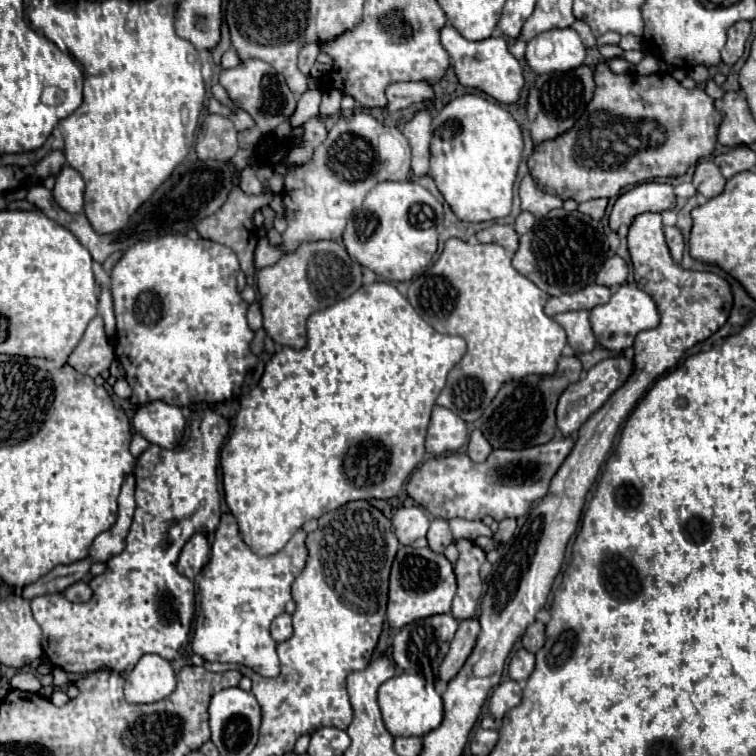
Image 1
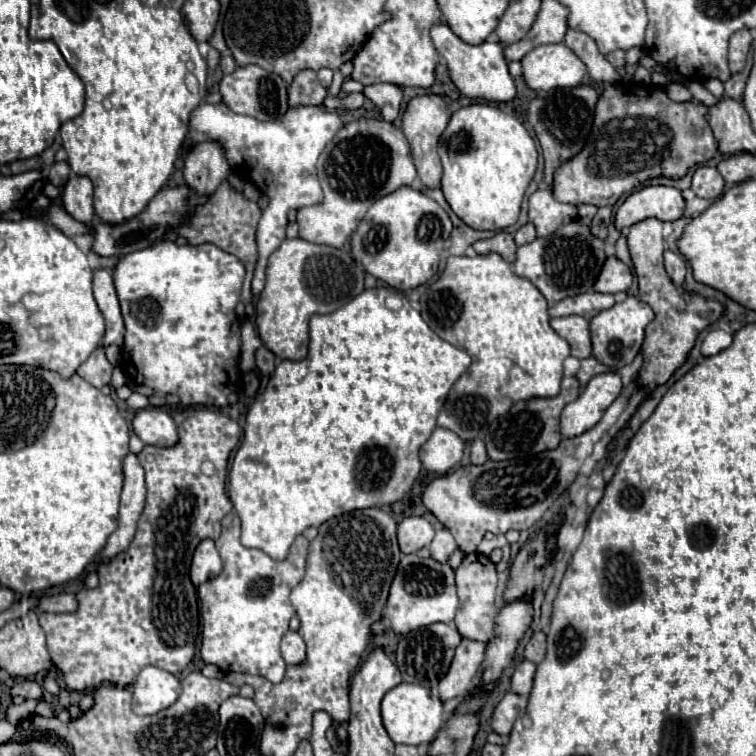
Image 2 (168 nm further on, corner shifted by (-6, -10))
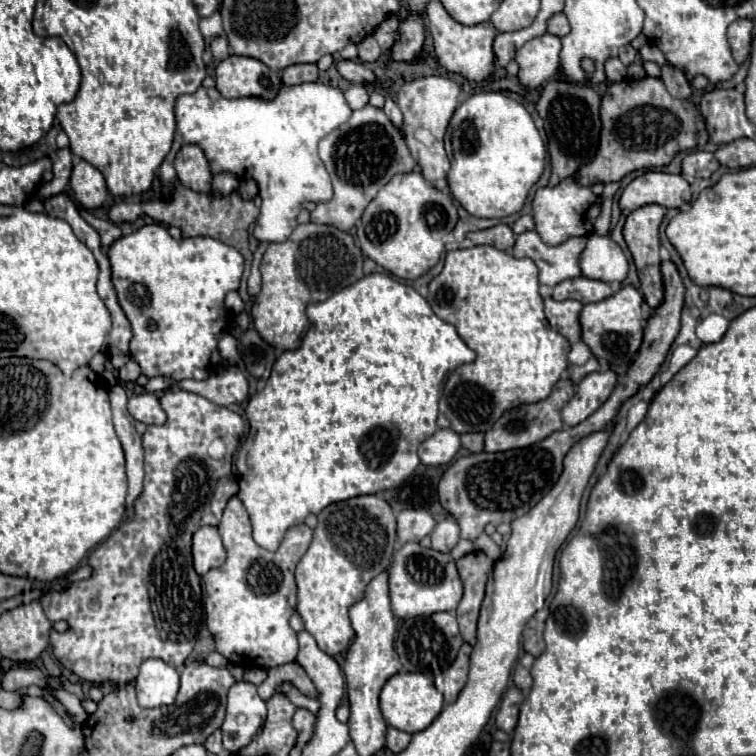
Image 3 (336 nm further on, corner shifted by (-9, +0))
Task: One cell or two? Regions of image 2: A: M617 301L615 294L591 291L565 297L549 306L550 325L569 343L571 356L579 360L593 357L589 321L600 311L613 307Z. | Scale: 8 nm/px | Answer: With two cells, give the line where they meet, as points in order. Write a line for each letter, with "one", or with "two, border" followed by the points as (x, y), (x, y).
A: two, border (550, 318), (566, 316), (568, 314), (579, 314), (588, 321)

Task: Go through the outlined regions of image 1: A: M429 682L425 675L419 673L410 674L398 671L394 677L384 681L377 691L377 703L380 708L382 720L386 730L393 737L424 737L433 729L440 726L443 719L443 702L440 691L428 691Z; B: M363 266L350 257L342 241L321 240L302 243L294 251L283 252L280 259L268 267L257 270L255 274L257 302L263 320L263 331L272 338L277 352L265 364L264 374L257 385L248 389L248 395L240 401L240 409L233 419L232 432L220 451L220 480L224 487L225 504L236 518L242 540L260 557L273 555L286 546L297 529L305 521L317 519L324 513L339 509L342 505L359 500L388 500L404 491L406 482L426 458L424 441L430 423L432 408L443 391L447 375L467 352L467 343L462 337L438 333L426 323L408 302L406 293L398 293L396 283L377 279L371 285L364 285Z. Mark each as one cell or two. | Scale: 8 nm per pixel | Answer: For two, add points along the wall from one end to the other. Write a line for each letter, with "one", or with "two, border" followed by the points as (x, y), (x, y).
A: one
B: two, border (362, 283), (348, 296), (316, 310), (306, 320), (306, 343), (303, 347), (278, 347)

